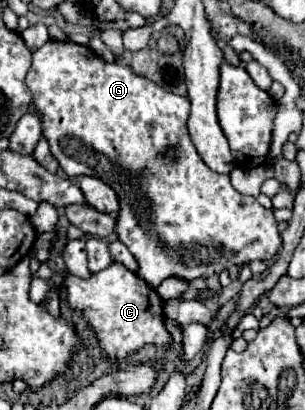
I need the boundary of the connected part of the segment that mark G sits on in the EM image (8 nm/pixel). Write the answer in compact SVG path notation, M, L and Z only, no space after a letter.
M48 41L46 45L42 45L40 49L36 49L32 53L32 67L28 69L26 75L26 87L32 91L32 103L36 107L36 111L40 113L42 119L42 135L46 137L52 155L58 159L60 169L68 175L68 177L80 177L80 175L90 175L96 179L102 179L106 185L110 185L120 201L120 213L116 219L116 233L118 239L130 249L130 253L136 257L140 269L138 275L152 287L158 289L158 283L162 283L168 277L178 277L178 279L186 279L186 281L194 281L194 279L208 279L214 273L222 273L224 269L232 267L232 265L246 265L252 261L270 261L276 251L280 249L282 241L280 241L280 233L278 233L278 221L274 217L272 209L264 209L254 197L242 195L238 191L234 191L230 177L228 175L220 175L214 173L206 167L206 163L202 161L202 157L198 155L188 127L186 127L186 119L190 117L190 101L186 97L174 95L170 91L164 91L162 87L158 87L156 83L152 83L150 79L136 75L128 65L122 63L106 63L104 59L100 59L90 47L86 45L76 45L70 41Z

